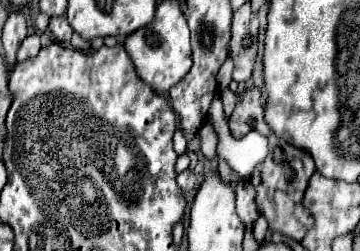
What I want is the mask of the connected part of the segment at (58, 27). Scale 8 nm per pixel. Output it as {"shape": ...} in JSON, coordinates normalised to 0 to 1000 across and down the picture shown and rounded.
{"shape":[[[144,68],[139,76],[139,131],[167,163],[167,171],[194,171],[194,147],[206,131],[206,116],[194,108],[183,68]]]}

